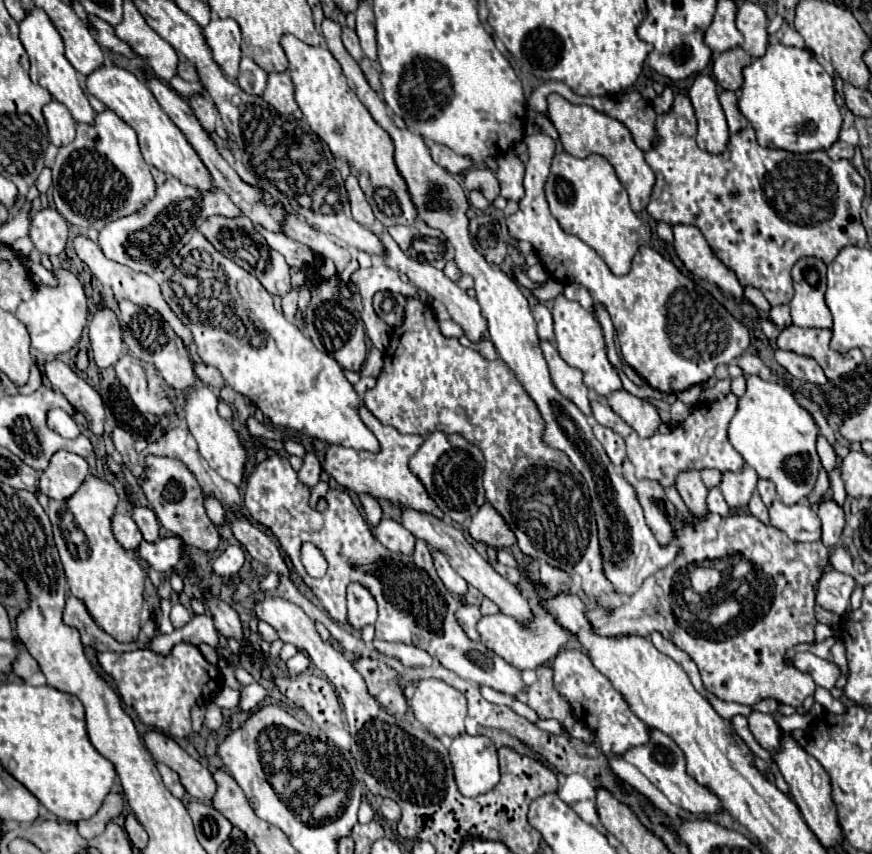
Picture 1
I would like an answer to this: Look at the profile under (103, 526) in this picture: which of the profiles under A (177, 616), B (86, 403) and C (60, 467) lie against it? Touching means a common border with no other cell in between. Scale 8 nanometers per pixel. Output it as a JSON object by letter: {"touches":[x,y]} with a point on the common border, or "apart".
{"A":"apart","B":"apart","C":{"touches":[72,493]}}

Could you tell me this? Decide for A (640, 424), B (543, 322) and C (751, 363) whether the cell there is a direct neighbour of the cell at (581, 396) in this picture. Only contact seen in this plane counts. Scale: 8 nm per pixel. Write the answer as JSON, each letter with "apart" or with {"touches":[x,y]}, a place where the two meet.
{"A":"apart","B":{"touches":[547,341]},"C":"apart"}

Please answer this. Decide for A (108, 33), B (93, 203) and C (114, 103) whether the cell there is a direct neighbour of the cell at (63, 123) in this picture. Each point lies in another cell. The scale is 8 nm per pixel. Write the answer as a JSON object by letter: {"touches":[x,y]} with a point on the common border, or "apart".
{"A":"apart","B":{"touches":[71,140]},"C":"apart"}

